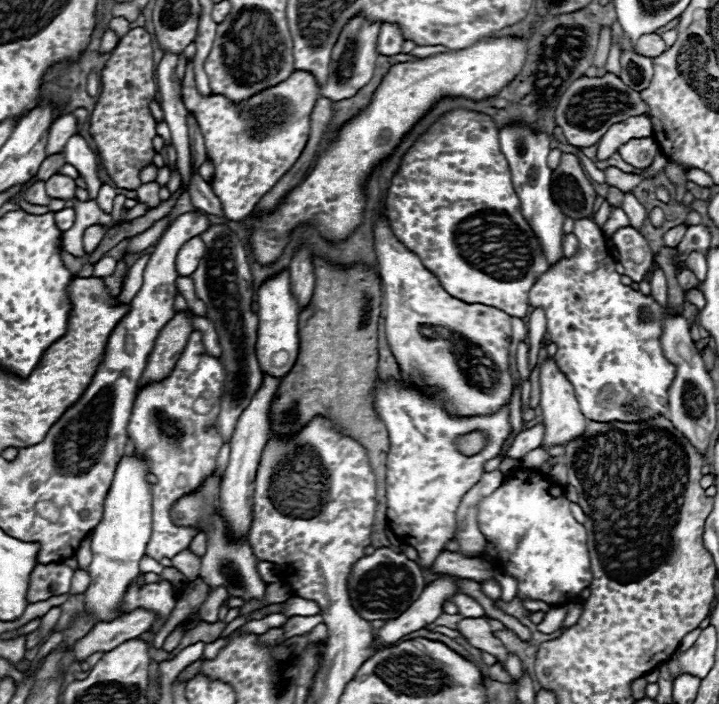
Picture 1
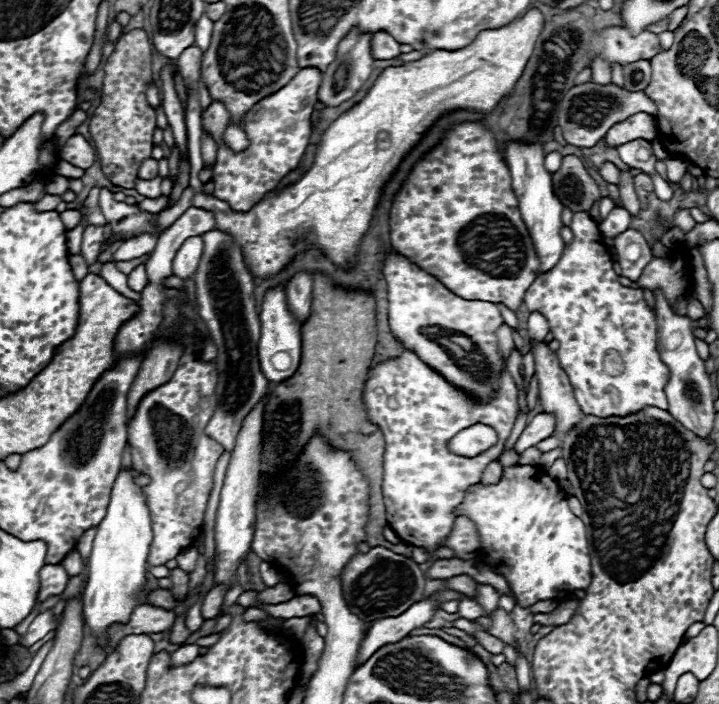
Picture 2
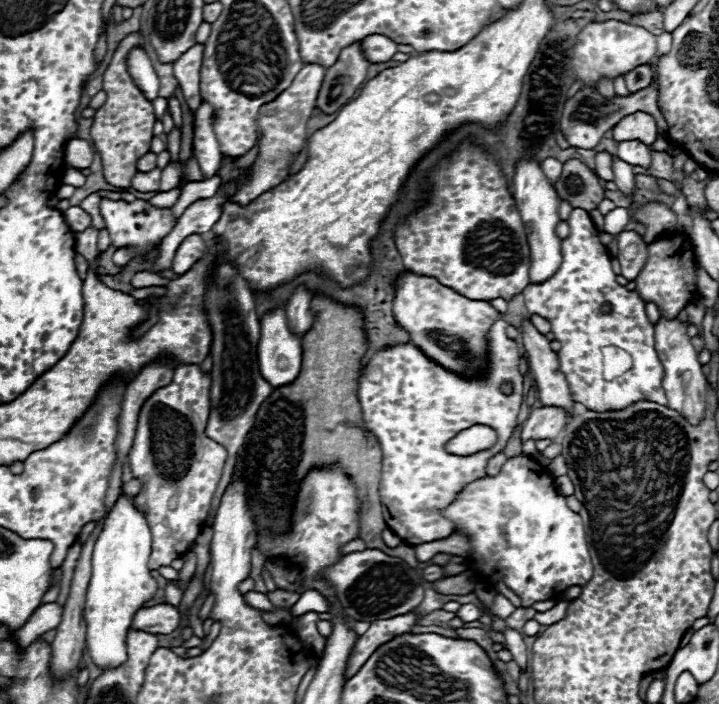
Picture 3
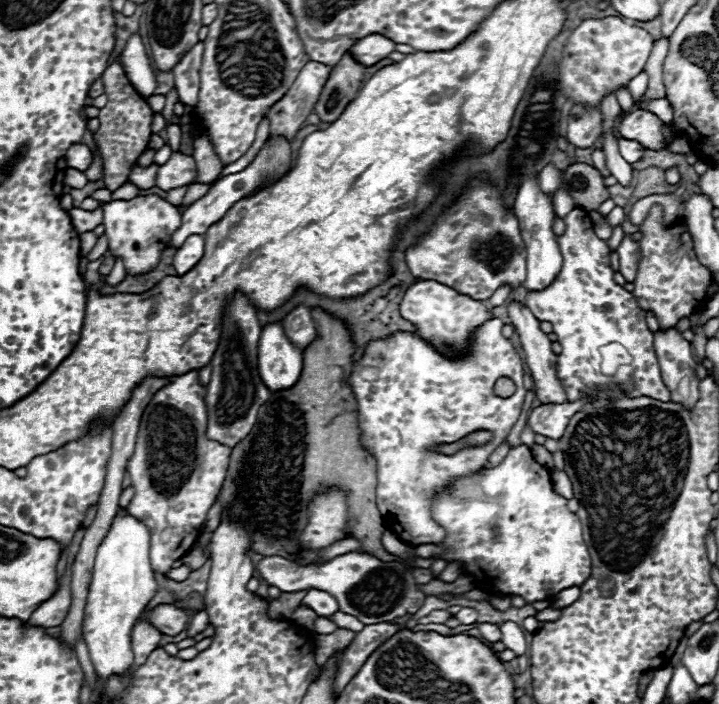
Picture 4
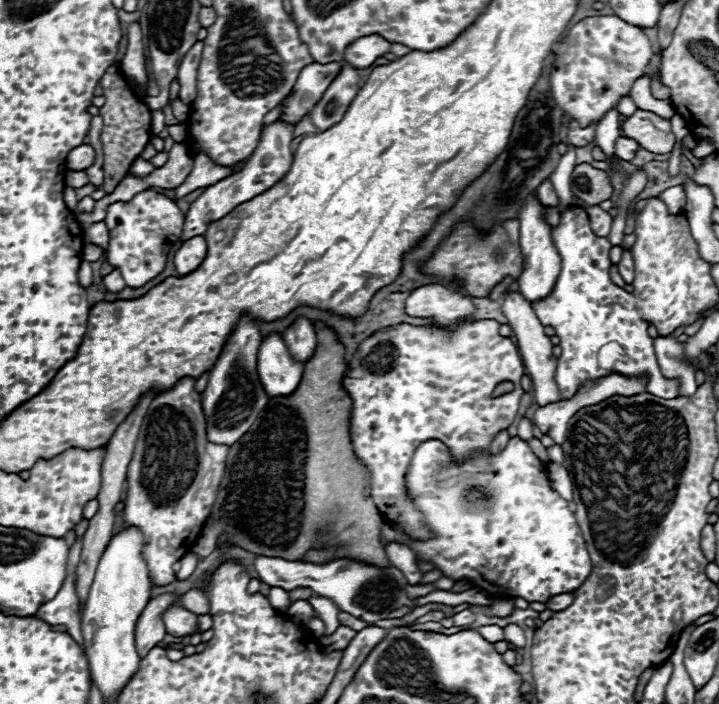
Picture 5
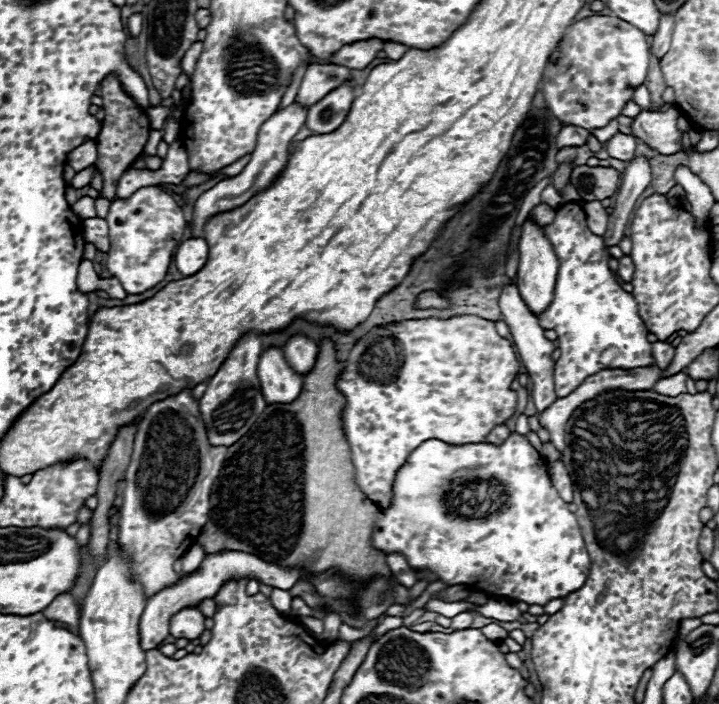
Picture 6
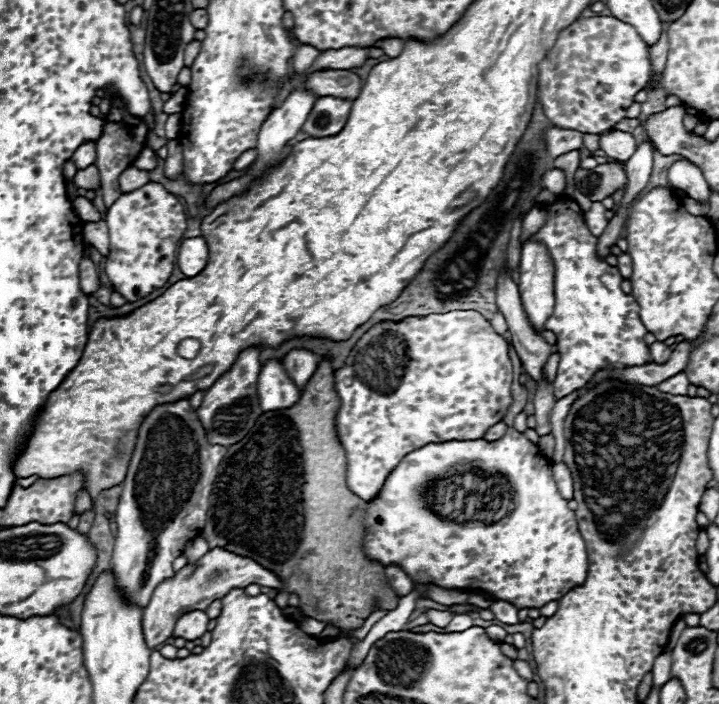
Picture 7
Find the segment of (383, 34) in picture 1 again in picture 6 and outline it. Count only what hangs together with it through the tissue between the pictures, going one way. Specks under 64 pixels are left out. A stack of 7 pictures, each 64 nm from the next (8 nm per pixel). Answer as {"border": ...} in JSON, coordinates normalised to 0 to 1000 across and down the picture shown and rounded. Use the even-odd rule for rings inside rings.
{"border":[[[529,54],[501,57],[501,60],[492,60],[492,63],[484,63],[484,65],[473,68],[473,71],[459,82],[459,88],[476,91],[476,94],[481,94],[481,97],[503,99],[503,97],[509,97],[509,94],[523,82],[523,77],[526,77],[529,71],[534,71],[534,57],[529,57]]]}

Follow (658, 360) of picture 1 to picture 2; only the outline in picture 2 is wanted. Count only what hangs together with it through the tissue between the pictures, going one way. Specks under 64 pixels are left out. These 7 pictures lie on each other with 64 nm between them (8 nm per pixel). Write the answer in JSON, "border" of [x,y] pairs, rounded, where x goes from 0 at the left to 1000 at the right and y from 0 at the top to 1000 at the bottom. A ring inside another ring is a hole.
{"border":[[[798,304],[793,327],[798,330],[798,344],[784,352],[784,361],[771,384],[751,389],[740,401],[740,406],[732,412],[729,429],[737,443],[751,443],[762,455],[765,474],[771,477],[771,483],[779,486],[773,506],[782,526],[790,531],[807,582],[812,588],[826,588],[829,594],[871,591],[898,577],[915,577],[921,582],[929,582],[924,548],[932,540],[932,526],[921,514],[912,491],[912,440],[898,432],[890,409],[882,412],[860,401],[860,389],[851,381],[854,369],[840,349],[837,330],[818,304]],[[846,497],[857,497],[862,503],[862,511],[868,514],[868,526],[860,534],[848,534],[840,526],[840,506],[846,503]]]}

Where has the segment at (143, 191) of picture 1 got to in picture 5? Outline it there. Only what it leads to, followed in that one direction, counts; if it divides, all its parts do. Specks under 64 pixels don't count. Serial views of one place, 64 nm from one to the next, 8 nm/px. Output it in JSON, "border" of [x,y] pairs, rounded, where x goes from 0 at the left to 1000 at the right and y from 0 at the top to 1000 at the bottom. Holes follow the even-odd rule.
{"border":[[[186,227],[186,233],[184,233],[184,239],[181,239],[181,247],[186,247],[186,250],[192,250],[192,253],[203,253],[206,247],[211,247],[217,239],[209,233],[209,230],[200,230],[200,227]]]}

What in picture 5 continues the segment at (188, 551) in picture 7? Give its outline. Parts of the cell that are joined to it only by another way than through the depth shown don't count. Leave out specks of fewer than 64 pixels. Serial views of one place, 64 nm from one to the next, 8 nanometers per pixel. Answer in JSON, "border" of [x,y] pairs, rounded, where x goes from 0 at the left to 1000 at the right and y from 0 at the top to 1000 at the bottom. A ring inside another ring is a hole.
{"border":[[[264,784],[264,787],[259,787],[253,795],[250,795],[250,810],[245,813],[245,821],[248,824],[259,824],[267,813],[270,813],[270,807],[273,807],[273,801],[275,801],[275,795],[273,795],[273,790]]]}

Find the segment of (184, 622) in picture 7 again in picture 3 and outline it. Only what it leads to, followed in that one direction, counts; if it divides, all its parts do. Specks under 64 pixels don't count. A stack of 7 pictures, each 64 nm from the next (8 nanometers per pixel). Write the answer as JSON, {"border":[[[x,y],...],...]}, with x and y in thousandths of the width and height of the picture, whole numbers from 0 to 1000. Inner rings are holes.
{"border":[[[217,858],[192,866],[181,895],[203,895],[209,901],[236,901],[250,886],[250,869],[236,858]]]}

